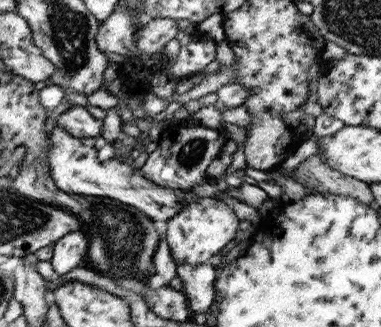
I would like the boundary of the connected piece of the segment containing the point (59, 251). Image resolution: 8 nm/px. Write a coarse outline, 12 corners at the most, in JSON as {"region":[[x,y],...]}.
{"region":[[81,230],[52,244],[48,260],[56,275],[86,258],[87,239]]}

